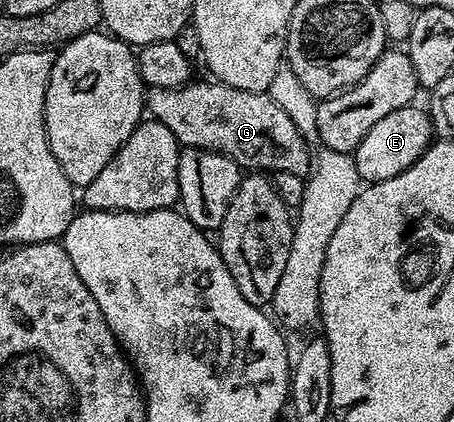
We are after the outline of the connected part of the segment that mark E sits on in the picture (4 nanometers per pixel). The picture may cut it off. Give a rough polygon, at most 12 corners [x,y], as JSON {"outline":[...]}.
{"outline":[[418,104],[396,108],[352,155],[363,183],[409,166],[435,137]]}

